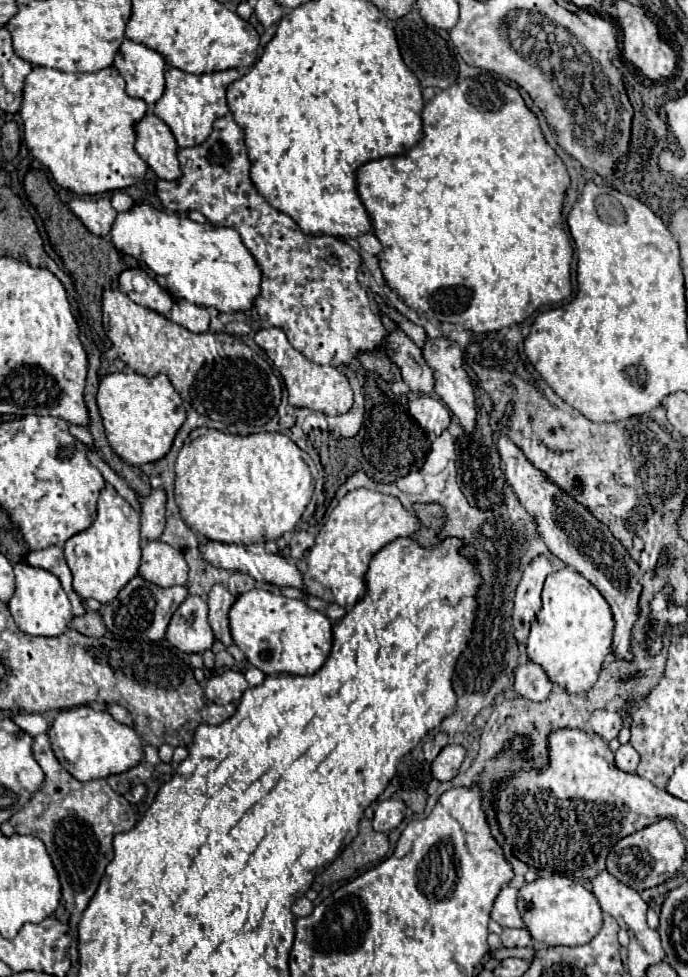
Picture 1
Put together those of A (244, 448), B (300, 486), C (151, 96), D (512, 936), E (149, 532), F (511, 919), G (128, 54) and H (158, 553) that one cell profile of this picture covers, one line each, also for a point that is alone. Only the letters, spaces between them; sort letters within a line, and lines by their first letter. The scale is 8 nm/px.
A B
C G
D
E
F
H

